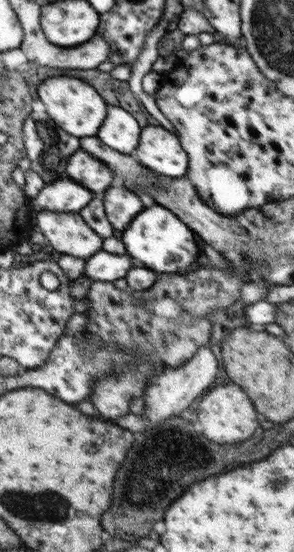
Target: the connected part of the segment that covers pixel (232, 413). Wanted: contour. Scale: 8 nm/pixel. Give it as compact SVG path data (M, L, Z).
M233 383L225 385L225 387L211 389L201 399L201 405L199 405L199 423L203 425L203 435L207 439L215 441L215 443L235 443L235 441L247 439L259 427L257 411L255 411L253 403L243 393L243 389L239 385L233 385Z

